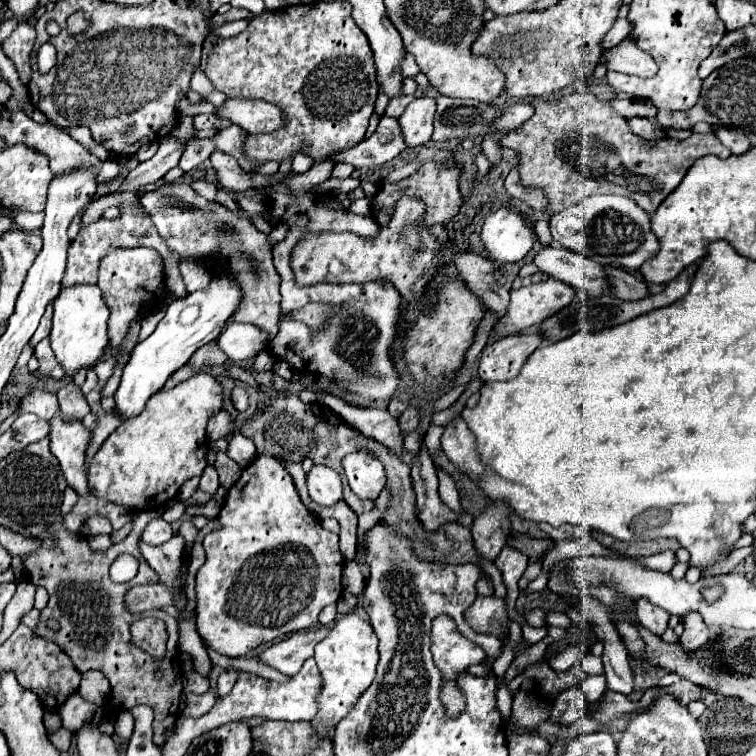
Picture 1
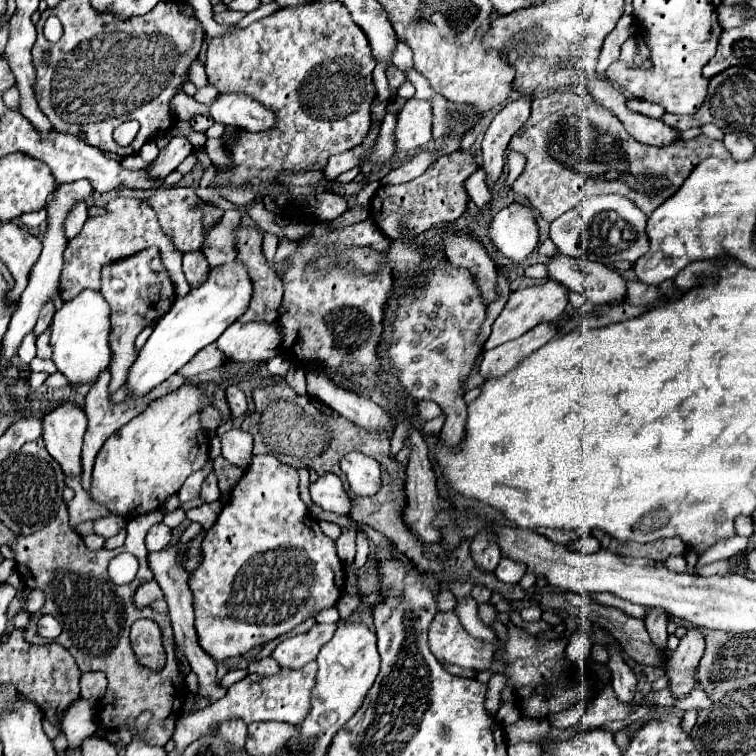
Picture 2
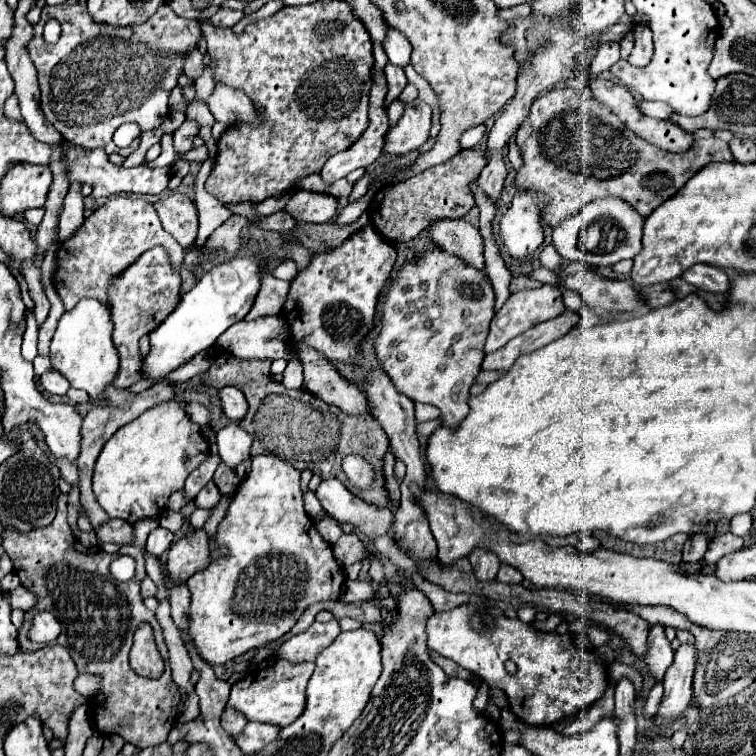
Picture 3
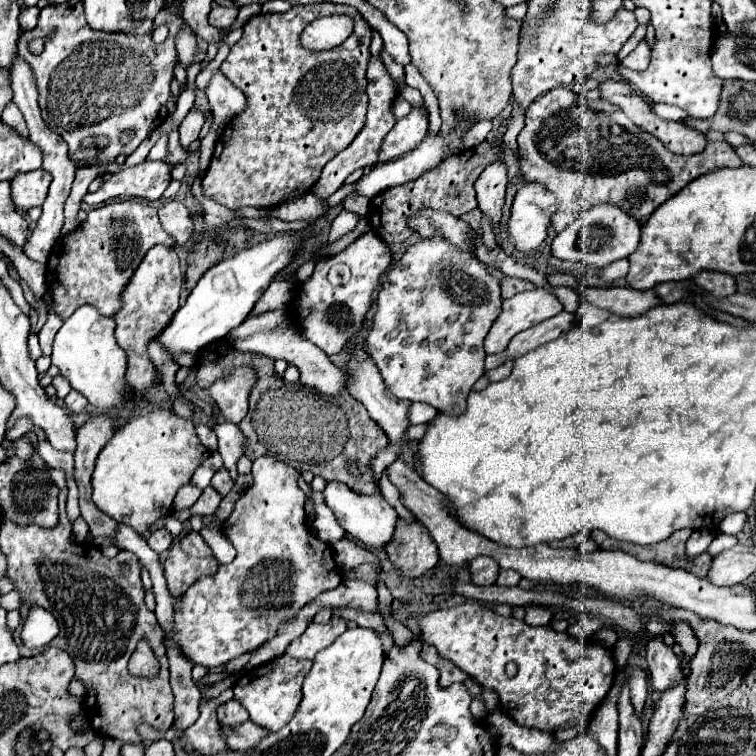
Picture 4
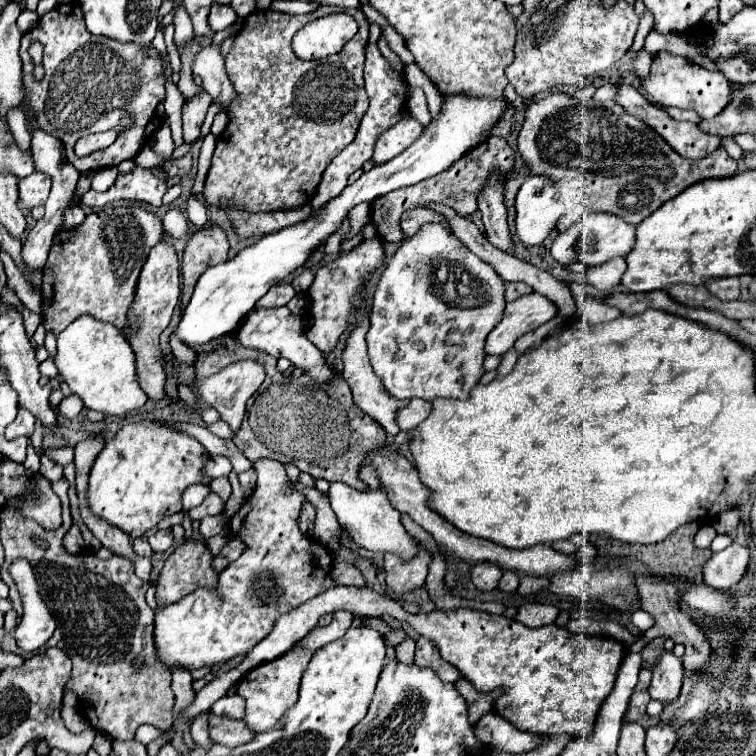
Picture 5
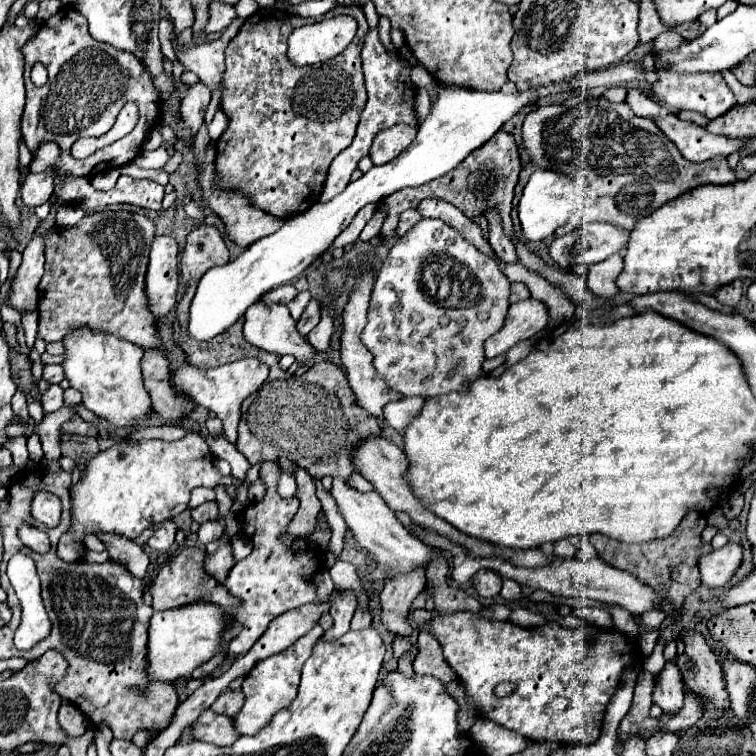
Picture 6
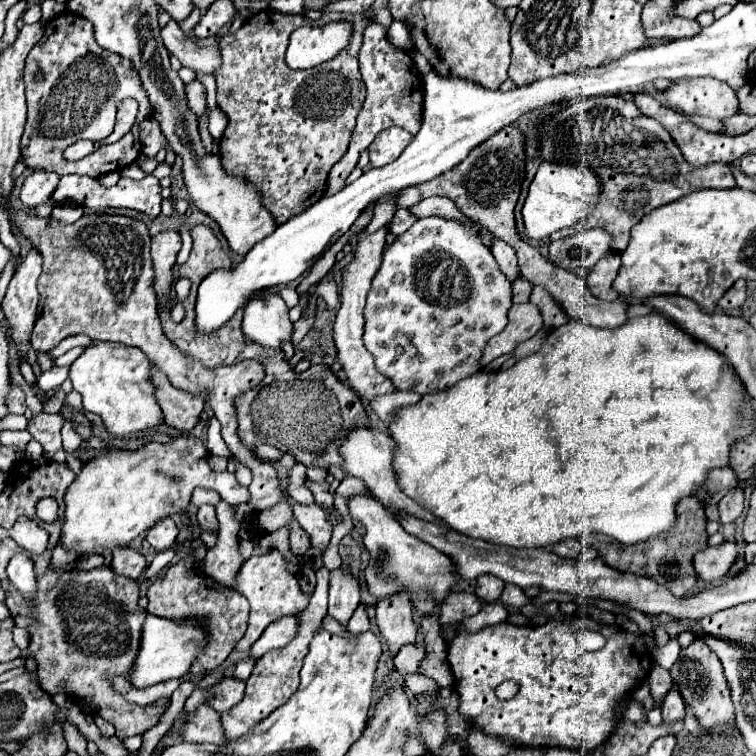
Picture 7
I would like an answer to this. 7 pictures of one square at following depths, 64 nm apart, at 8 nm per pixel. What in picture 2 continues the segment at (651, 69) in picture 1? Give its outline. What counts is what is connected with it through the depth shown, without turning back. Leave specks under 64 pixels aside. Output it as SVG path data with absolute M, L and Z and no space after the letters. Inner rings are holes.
M628 38L624 44L622 44L622 52L620 52L620 60L624 60L626 64L630 64L630 66L636 66L632 60L634 60L634 56L636 56L636 52L638 52L638 46L636 46L636 40L634 38Z

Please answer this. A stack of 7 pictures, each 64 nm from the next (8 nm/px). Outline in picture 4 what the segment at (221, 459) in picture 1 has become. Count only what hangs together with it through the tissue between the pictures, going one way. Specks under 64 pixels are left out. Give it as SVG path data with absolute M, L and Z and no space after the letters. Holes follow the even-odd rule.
M222 468L214 478L212 478L212 482L210 482L210 486L218 492L218 494L222 494L222 496L226 496L230 490L232 490L232 486L234 486L234 482L232 482L232 478L230 478L230 474L228 474L228 470L226 468Z

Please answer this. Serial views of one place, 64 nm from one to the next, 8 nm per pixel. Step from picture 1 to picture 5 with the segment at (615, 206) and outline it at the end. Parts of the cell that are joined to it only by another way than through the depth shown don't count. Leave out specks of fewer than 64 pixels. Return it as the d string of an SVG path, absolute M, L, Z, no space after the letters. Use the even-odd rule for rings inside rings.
M594 214L582 218L578 224L568 228L566 232L558 234L552 244L552 258L564 266L574 262L584 262L586 266L600 266L616 256L626 256L630 252L630 246L634 244L634 230L636 226L624 224L622 218L614 214Z

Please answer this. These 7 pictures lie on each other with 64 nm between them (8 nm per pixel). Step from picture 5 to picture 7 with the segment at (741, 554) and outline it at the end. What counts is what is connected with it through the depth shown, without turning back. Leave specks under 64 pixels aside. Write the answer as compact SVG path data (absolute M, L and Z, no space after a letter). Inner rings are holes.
M724 542L714 548L706 548L702 552L696 552L692 558L696 574L704 582L714 582L726 576L730 566L736 560L736 544L734 542Z

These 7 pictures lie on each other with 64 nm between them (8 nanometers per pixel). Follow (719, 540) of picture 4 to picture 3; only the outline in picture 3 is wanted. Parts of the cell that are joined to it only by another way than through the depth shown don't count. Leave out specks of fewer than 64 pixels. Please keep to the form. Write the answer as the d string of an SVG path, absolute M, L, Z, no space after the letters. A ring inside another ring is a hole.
M728 532L728 534L722 534L722 536L716 536L716 538L712 538L710 544L708 544L708 550L706 550L706 554L704 554L704 562L706 562L708 566L714 566L722 556L726 556L726 554L730 554L730 552L742 548L742 546L744 546L742 538L730 534L730 532Z

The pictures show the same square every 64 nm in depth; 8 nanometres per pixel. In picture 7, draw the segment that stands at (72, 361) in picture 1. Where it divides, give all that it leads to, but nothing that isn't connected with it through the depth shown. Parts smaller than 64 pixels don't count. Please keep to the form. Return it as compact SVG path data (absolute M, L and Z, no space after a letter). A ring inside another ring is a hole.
M94 342L78 360L72 362L70 380L74 390L82 394L84 408L100 414L106 430L118 438L130 438L164 424L162 408L154 396L156 390L150 374L150 362L140 348Z

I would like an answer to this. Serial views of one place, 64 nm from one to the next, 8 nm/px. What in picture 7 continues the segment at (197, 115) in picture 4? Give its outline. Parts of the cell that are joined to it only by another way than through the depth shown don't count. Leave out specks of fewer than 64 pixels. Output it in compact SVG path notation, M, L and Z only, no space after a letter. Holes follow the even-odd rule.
M192 80L190 84L186 84L186 96L190 102L190 108L194 108L194 112L198 112L198 116L206 110L206 90L198 80Z

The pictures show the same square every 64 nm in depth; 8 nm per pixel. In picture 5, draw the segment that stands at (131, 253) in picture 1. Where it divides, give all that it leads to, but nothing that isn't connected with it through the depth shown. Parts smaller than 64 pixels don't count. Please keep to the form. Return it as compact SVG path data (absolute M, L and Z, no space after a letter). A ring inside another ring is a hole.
M158 242L142 268L142 276L138 280L136 288L136 300L130 308L130 322L138 324L138 330L128 336L136 356L138 356L138 382L140 388L148 394L152 402L160 402L166 396L166 370L164 370L164 356L158 344L160 332L168 326L172 312L180 298L180 260L176 256L176 250L168 242Z

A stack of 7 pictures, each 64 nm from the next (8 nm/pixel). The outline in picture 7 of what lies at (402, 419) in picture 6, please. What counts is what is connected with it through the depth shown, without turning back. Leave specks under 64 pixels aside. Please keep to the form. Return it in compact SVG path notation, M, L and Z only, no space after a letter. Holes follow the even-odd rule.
M394 390L390 394L382 394L382 396L376 396L374 400L370 400L370 408L380 416L380 420L390 422L390 416L394 416L394 408L416 404L418 400L420 400L420 394L416 394L416 392Z

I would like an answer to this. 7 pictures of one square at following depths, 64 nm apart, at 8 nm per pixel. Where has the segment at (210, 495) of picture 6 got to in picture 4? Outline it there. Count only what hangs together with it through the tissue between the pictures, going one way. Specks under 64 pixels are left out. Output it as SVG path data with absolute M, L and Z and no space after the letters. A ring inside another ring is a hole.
M186 484L182 490L178 490L178 496L174 498L174 506L176 510L182 510L182 508L192 508L194 502L202 496L202 488L196 488L192 484Z

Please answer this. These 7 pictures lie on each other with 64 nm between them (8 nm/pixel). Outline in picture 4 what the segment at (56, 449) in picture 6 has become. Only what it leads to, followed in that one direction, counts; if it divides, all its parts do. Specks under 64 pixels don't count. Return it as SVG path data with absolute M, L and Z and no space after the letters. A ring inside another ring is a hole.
M70 392L66 398L64 398L64 408L70 412L70 414L78 414L86 408L86 398L80 396L80 392Z

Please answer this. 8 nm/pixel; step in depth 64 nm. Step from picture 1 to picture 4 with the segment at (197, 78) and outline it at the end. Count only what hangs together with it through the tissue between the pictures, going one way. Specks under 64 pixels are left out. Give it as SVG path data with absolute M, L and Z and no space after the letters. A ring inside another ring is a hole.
M184 26L184 28L176 34L174 44L176 44L178 60L182 62L184 68L188 68L188 66L192 64L192 60L194 60L194 54L196 54L196 36L194 36L194 32L192 32L188 26Z

